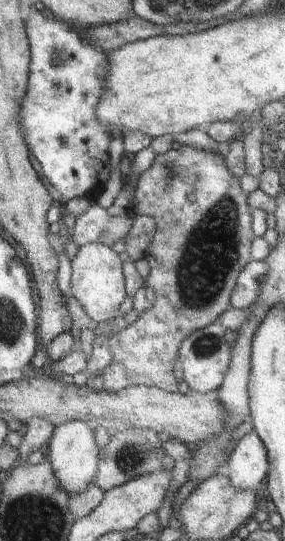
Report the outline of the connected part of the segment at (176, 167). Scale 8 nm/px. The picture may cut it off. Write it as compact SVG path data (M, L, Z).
M181 146L177 150L169 150L164 154L156 154L154 162L144 172L138 175L136 181L136 191L134 199L131 201L130 210L132 215L145 214L151 216L156 221L156 232L153 239L147 246L146 253L143 255L147 258L150 265L150 272L145 284L147 287L153 289L155 294L154 307L148 308L141 313L138 318L125 330L115 333L106 343L112 353L112 360L110 364L104 369L102 377L104 378L104 390L107 392L117 392L129 386L145 384L154 388L159 388L168 392L181 392L182 388L186 387L185 382L177 379L177 367L180 368L178 359L180 358L180 349L187 339L195 330L200 330L209 324L215 323L217 318L225 311L232 307L231 295L232 291L236 289L236 279L239 277L241 270L247 267L254 259L252 258L253 240L257 239L257 231L253 231L253 211L248 204L248 195L241 189L240 180L234 177L225 166L223 156L216 152L206 152L194 148L193 146Z

